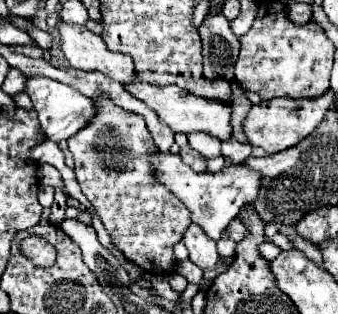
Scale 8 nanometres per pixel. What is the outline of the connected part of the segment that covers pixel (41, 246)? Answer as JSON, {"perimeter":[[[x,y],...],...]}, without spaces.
{"perimeter":[[[34,236],[24,238],[22,252],[26,254],[26,258],[34,260],[36,266],[46,268],[54,264],[54,246],[50,246],[50,242],[46,242],[44,238],[34,238]]]}

